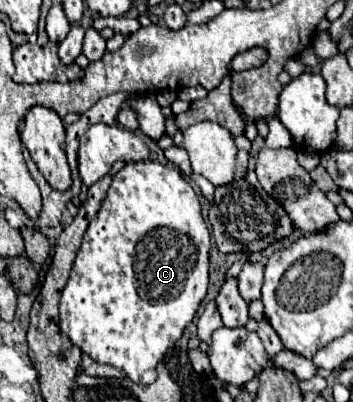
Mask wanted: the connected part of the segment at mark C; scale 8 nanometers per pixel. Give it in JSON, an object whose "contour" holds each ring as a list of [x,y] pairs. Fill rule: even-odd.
{"contour":[[[156,161],[128,163],[122,171],[118,171],[114,175],[112,185],[108,189],[108,195],[102,203],[102,209],[96,213],[96,217],[88,225],[88,231],[86,231],[82,247],[76,255],[68,285],[62,291],[62,299],[60,299],[60,329],[62,329],[62,333],[66,333],[70,337],[70,341],[76,347],[80,347],[84,353],[88,353],[94,361],[122,369],[126,373],[126,377],[130,377],[134,383],[138,383],[138,385],[154,383],[156,375],[158,375],[156,365],[166,355],[166,351],[172,349],[174,343],[182,337],[182,331],[194,319],[194,315],[200,307],[200,301],[206,297],[206,289],[208,289],[208,251],[210,251],[210,233],[208,233],[208,227],[206,227],[202,211],[200,211],[198,195],[194,193],[190,183],[180,175],[180,171],[172,165],[162,165],[162,163],[156,163]]]}

